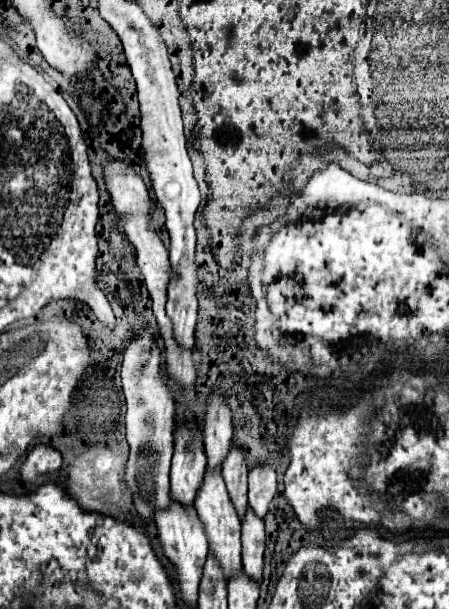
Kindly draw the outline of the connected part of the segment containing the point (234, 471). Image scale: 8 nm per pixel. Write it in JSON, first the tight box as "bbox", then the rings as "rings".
{"bbox":[222,447,248,521],"rings":[[[232,447],[230,457],[226,457],[226,465],[222,467],[222,477],[224,477],[224,483],[226,483],[228,495],[230,495],[232,503],[234,503],[234,509],[236,509],[240,521],[244,521],[246,507],[248,507],[248,499],[246,499],[248,467],[244,463],[244,457],[242,457],[240,449]]]}

